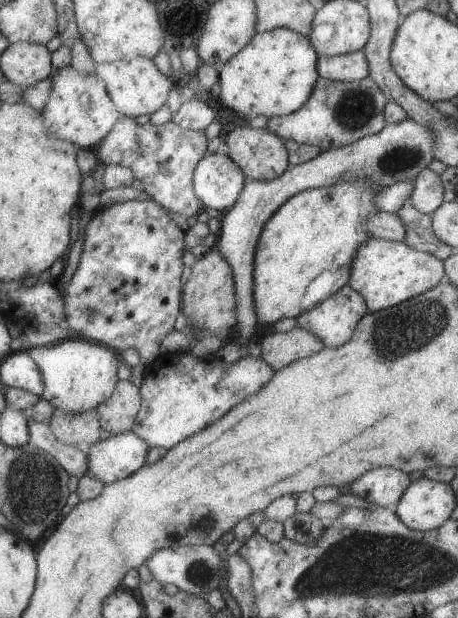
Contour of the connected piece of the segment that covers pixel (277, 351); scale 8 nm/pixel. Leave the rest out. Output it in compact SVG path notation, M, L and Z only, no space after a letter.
M294 327L290 331L272 333L262 339L262 356L275 372L290 363L320 353L325 344L308 329Z

